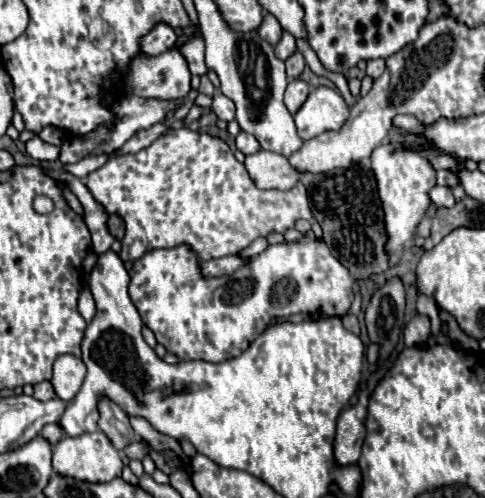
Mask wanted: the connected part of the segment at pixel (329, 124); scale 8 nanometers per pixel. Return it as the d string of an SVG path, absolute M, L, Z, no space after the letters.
M318 86L308 94L308 100L296 112L294 122L302 140L312 140L326 130L340 130L348 120L350 110L338 90Z

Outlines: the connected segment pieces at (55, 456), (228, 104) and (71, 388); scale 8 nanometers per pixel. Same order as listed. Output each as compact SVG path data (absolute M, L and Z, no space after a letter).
M92 432L92 434L82 434L76 438L62 438L54 448L52 448L52 466L54 472L58 472L60 476L70 476L76 480L84 480L84 482L110 482L118 476L122 476L122 454L116 452L116 448L112 448L112 442L108 440L108 436L104 436L104 432Z
M216 94L216 96L214 96L212 110L214 110L214 114L216 114L220 120L224 120L224 122L234 120L234 114L236 114L236 106L234 106L232 100L226 98L224 94Z
M64 354L64 356L58 356L54 362L54 374L50 382L56 390L56 396L70 402L82 388L84 376L86 376L84 362L78 356Z

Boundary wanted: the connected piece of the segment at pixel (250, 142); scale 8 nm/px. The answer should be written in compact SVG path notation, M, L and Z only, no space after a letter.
M240 132L236 136L236 148L242 152L242 154L254 154L260 150L260 144L258 140L252 136L252 134L246 134L246 132Z

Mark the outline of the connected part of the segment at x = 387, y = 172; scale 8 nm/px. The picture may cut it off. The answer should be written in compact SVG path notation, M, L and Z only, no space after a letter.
M384 142L372 150L372 172L378 182L378 194L384 208L384 222L388 232L386 252L394 254L416 234L418 222L424 218L426 208L430 206L430 190L436 186L436 172L426 158L418 152L406 148L400 142Z

